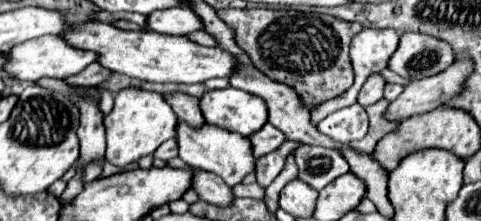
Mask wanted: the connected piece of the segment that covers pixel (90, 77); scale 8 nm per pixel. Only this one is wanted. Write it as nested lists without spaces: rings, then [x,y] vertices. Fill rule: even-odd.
[[[98,62],[86,66],[82,72],[70,76],[70,78],[64,78],[66,84],[72,84],[72,86],[98,86],[100,82],[104,82],[106,78],[110,76],[110,70],[102,68]]]

